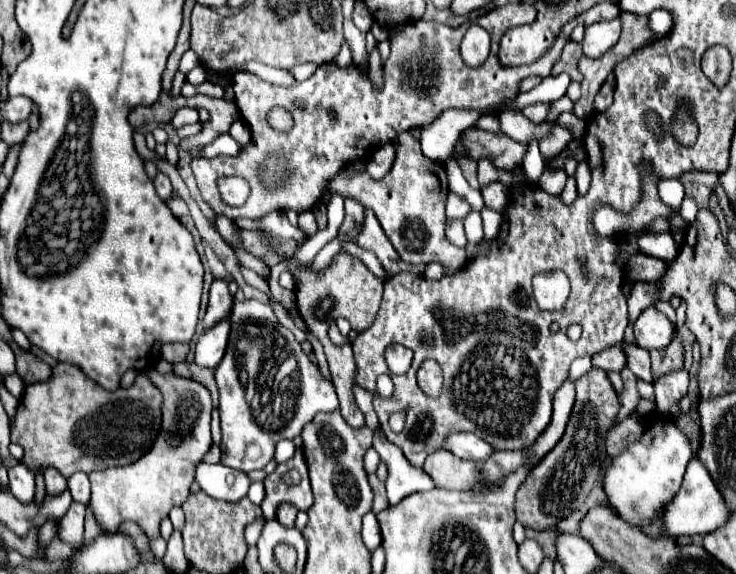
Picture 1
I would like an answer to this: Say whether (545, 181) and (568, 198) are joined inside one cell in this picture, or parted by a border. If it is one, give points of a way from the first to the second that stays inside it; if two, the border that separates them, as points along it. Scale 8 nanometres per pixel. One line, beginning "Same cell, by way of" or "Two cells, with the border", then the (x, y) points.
Two cells, with the border (560, 195), (562, 193), (562, 190), (564, 190), (565, 188), (567, 177)

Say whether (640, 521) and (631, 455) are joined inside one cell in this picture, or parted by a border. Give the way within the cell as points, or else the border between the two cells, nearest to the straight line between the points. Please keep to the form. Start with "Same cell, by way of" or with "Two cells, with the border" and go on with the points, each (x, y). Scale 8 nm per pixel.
Same cell, by way of (649, 488)

